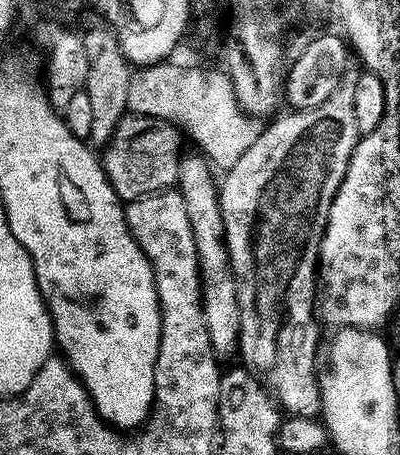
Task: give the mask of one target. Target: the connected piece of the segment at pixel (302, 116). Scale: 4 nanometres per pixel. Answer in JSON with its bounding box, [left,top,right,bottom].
[219,79,360,417]

